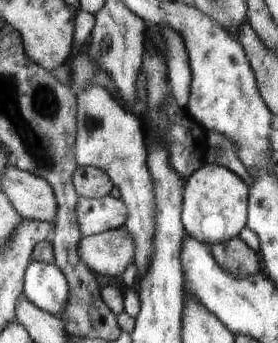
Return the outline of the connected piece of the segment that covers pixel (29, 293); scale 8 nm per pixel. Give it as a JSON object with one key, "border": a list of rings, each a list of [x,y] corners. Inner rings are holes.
{"border":[[[30,261],[25,270],[23,295],[36,308],[61,319],[68,304],[68,292],[67,278],[55,263]]]}

